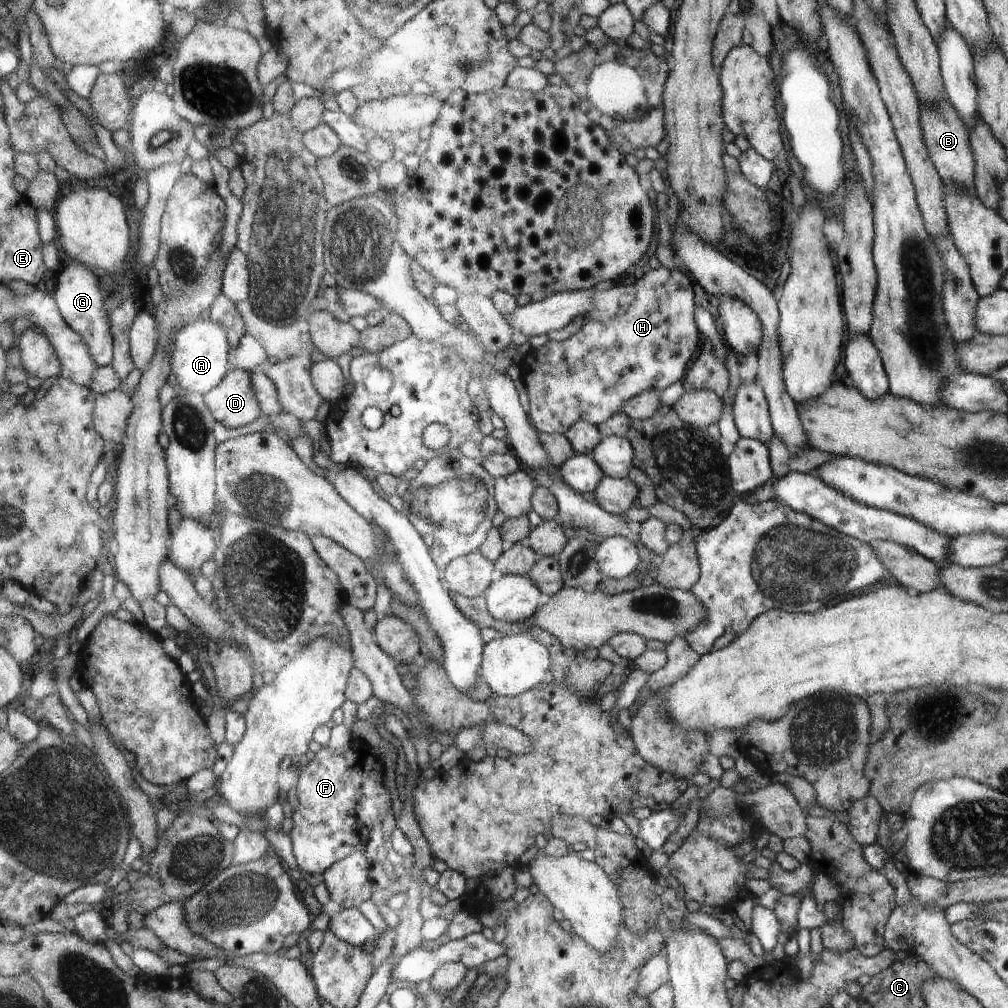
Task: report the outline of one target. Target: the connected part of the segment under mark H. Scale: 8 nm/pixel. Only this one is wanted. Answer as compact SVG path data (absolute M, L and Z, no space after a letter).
M660 267L658 270L650 270L646 272L642 278L638 278L634 284L628 286L612 286L610 290L604 292L594 292L594 312L590 312L590 316L584 318L584 324L580 328L580 332L576 332L574 336L563 341L548 341L546 344L537 349L530 351L528 360L523 364L523 381L528 392L530 406L528 406L528 414L532 426L539 433L560 433L564 434L574 423L579 420L589 421L590 424L604 423L605 420L612 419L614 415L622 412L623 407L634 396L640 395L641 392L658 391L668 388L670 384L674 384L676 380L680 380L686 372L686 364L692 358L694 350L698 346L698 328L696 328L696 320L694 320L694 290L692 290L692 282L688 278L688 274L684 274L684 270L674 268L669 270Z

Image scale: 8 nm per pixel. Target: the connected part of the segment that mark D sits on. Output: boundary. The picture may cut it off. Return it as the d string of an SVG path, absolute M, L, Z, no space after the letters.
M233 368L226 375L224 382L218 388L214 388L212 392L205 394L205 398L219 423L226 427L246 426L252 420L256 420L260 414L261 406L258 406L257 390L253 384L253 376L249 371Z

